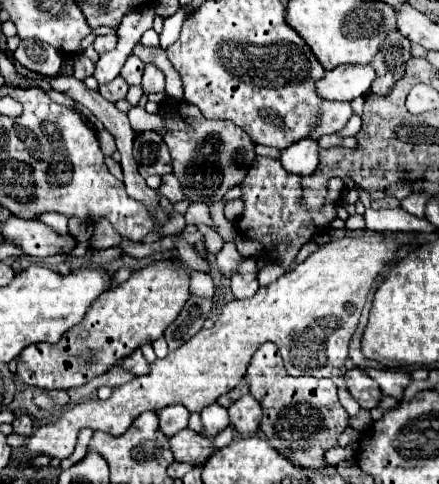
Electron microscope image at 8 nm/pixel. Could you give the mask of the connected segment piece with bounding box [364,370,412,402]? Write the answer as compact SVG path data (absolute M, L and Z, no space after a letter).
M364 370L364 372L378 382L384 396L392 396L398 402L402 400L404 390L410 386L410 378L412 378L408 372L390 372L390 370Z

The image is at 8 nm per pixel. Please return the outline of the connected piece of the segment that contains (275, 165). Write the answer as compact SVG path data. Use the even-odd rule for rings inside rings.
M258 156L244 182L242 182L242 202L244 202L244 212L238 220L238 230L246 238L258 240L272 256L278 256L278 264L288 268L298 250L316 234L322 232L330 220L336 218L336 204L340 200L344 182L340 178L330 178L328 180L328 192L326 192L326 206L320 210L306 210L302 206L302 186L300 186L300 176L290 174L282 168L282 164L274 158Z

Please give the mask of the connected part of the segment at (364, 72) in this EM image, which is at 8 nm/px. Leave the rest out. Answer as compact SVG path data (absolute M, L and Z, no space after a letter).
M370 64L336 66L334 70L324 72L324 78L316 82L316 92L324 100L350 102L370 92L372 78L374 78L374 68Z

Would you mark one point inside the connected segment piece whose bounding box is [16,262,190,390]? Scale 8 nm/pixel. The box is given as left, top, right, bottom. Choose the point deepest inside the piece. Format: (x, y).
(137, 312)

